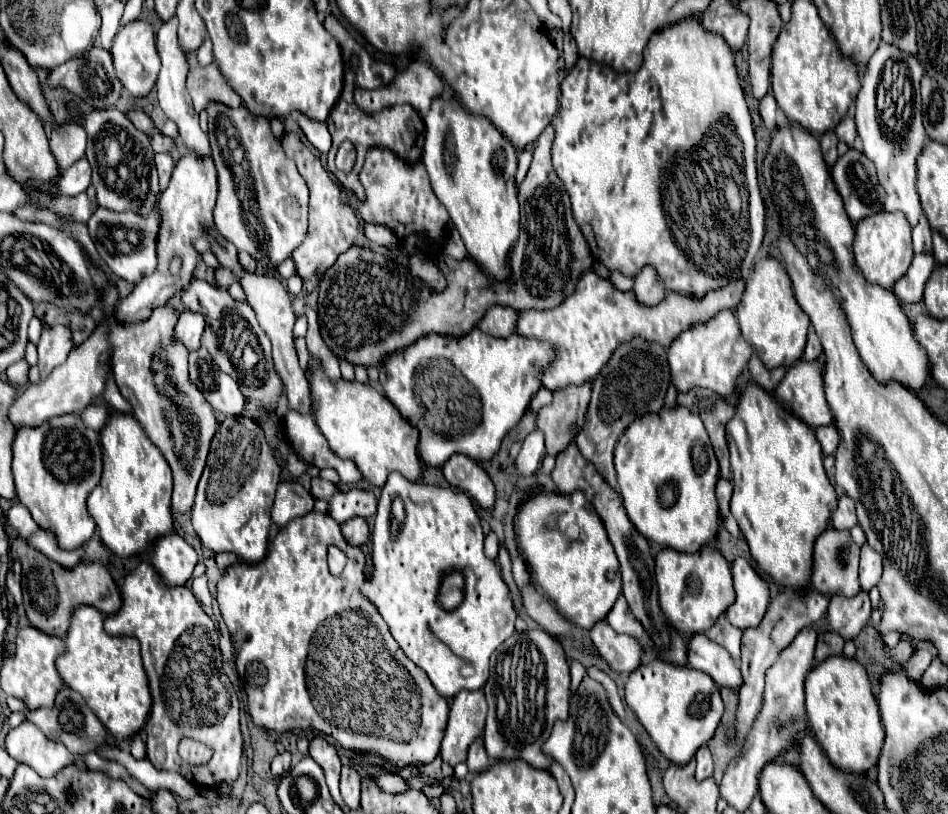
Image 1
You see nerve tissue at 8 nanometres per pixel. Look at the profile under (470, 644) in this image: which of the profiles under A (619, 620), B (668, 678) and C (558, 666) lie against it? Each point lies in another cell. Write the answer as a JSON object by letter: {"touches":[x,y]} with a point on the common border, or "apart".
{"A":"apart","B":"apart","C":{"touches":[490,657]}}

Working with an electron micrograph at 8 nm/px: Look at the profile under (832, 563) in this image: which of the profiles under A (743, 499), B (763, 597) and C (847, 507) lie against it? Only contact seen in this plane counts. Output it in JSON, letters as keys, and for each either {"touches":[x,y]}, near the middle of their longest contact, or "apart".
{"A":{"touches":[813,554]},"B":"apart","C":{"touches":[840,529]}}

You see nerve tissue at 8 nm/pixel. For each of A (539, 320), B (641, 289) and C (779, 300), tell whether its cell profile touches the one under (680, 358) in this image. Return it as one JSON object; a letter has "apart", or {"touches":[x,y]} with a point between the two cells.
{"A":{"touches":[701,323]},"B":"apart","C":{"touches":[741,333]}}

